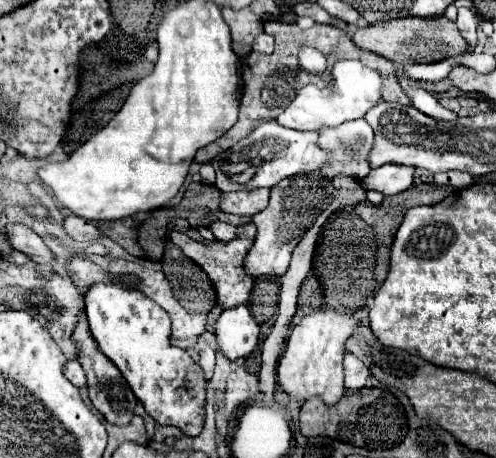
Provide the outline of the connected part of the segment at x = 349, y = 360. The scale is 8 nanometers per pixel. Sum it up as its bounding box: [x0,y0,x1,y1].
[345,352,369,392]

